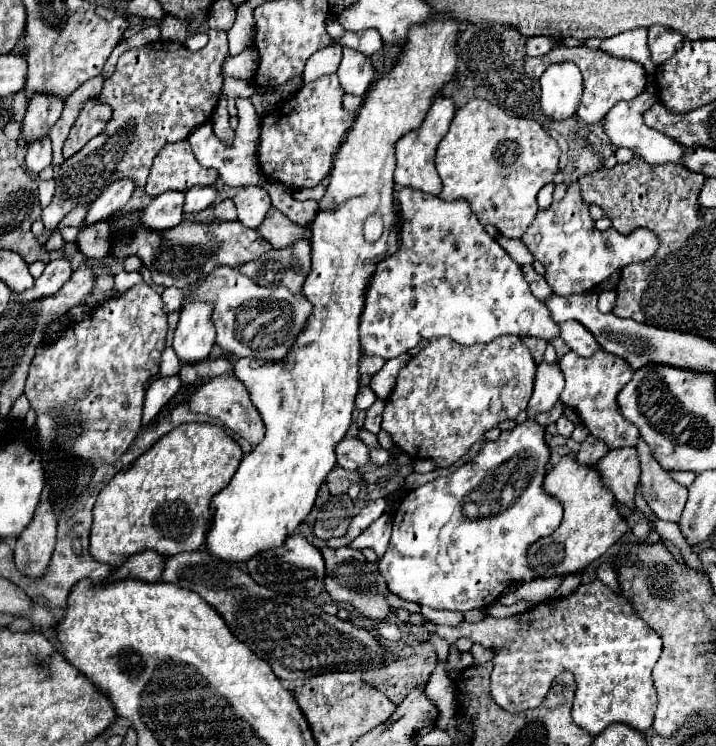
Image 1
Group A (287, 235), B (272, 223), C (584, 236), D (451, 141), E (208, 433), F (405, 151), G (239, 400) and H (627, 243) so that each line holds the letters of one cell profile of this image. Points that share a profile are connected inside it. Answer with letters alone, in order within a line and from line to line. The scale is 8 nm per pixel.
A B
C H
D
E
F
G

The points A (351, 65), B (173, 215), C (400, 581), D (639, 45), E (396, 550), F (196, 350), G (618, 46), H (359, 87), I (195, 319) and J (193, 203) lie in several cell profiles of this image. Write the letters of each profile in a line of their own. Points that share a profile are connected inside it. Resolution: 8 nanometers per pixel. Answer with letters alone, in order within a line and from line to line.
A H
B
C E
D G
F I
J

